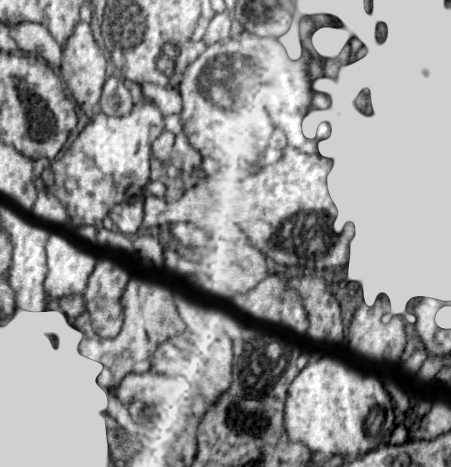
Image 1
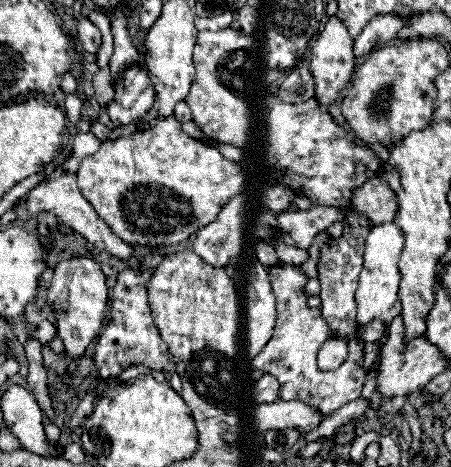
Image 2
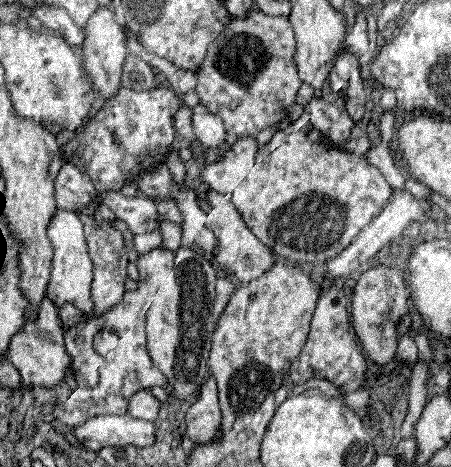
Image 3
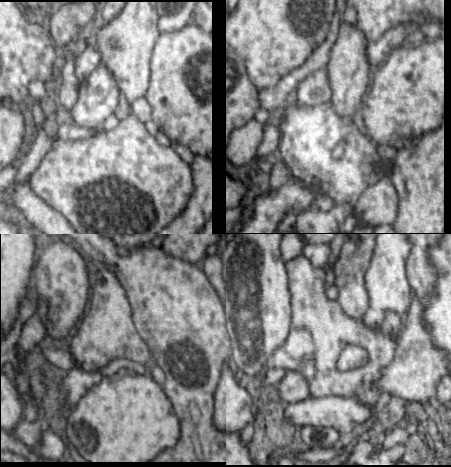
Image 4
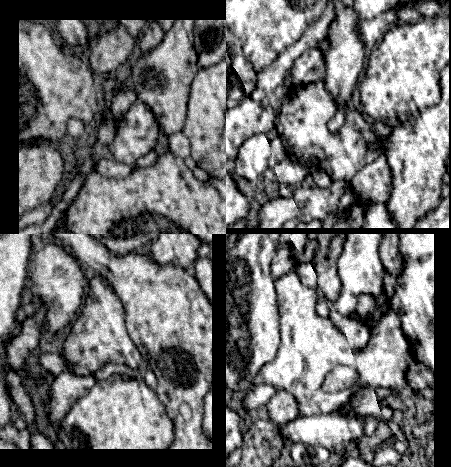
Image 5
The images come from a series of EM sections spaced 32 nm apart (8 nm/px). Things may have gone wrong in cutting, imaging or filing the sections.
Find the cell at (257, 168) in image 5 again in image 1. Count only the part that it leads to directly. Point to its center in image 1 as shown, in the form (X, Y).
(187, 160)

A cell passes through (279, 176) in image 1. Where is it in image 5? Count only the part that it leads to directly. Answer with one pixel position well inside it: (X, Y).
(158, 226)

